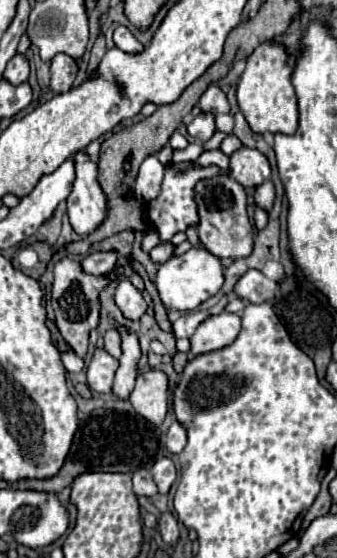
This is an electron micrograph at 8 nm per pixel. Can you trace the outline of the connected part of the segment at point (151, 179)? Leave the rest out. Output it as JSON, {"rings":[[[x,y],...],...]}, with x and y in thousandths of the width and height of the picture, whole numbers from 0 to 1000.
{"rings":[[[442,278],[418,292],[412,314],[407,314],[401,332],[395,332],[407,360],[436,364],[436,360],[460,357],[460,349],[472,349],[472,335],[478,335],[478,324],[484,324],[484,306],[490,306],[490,299],[472,292],[466,278]]]}

